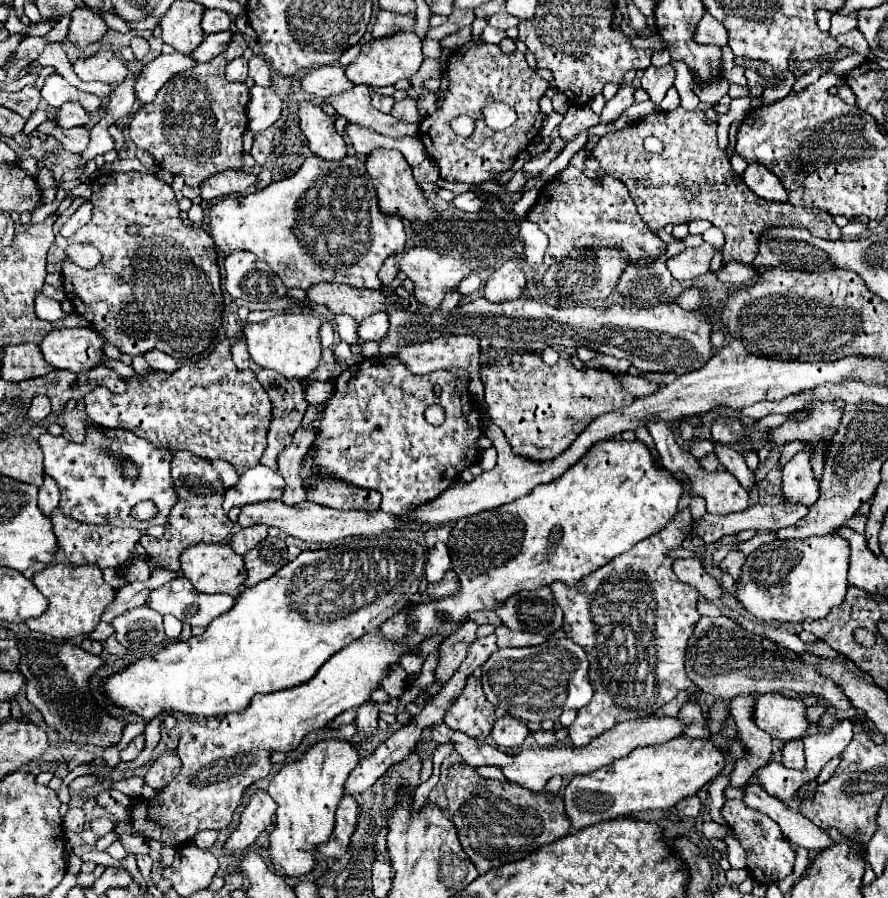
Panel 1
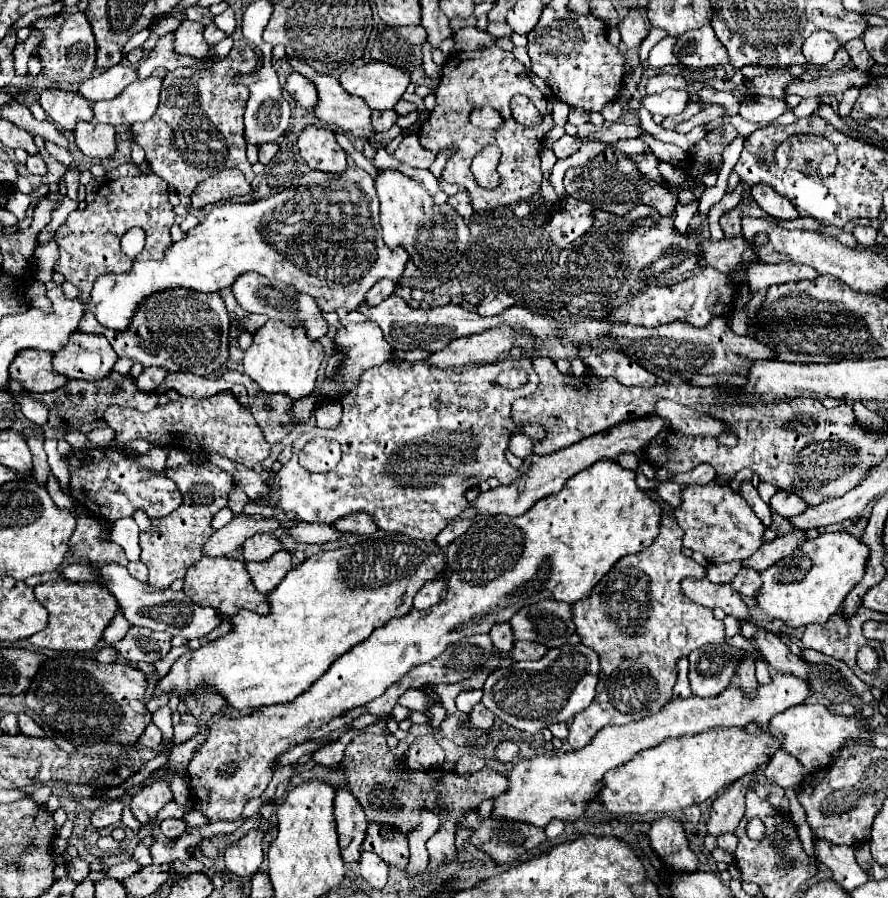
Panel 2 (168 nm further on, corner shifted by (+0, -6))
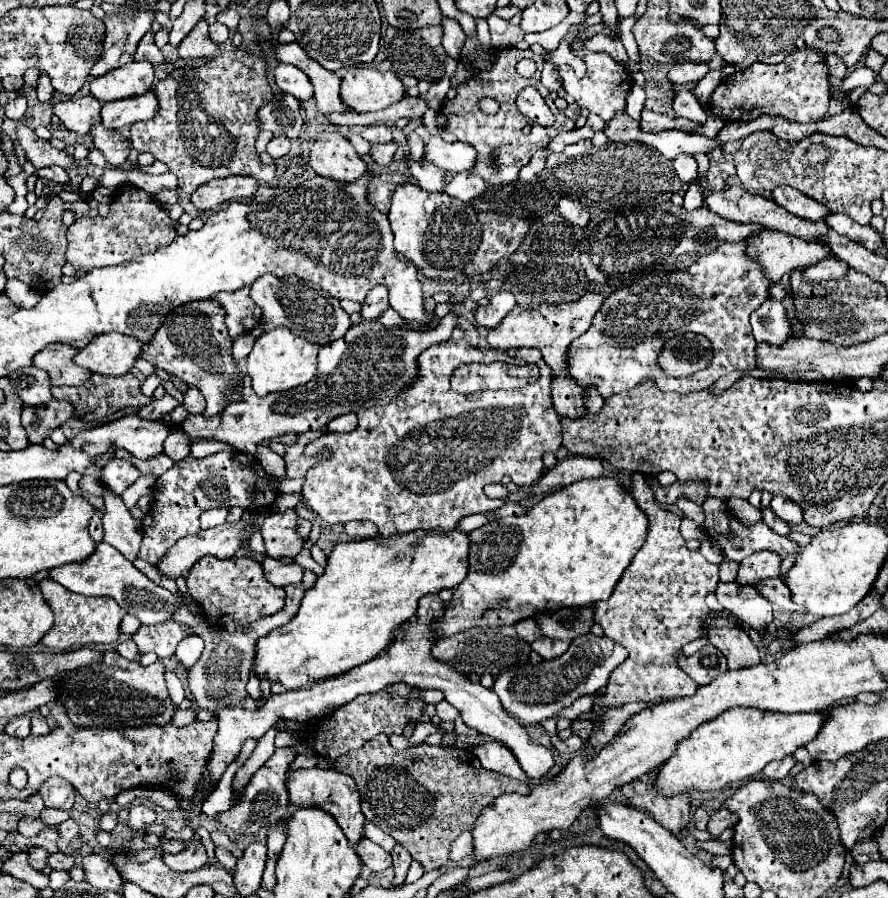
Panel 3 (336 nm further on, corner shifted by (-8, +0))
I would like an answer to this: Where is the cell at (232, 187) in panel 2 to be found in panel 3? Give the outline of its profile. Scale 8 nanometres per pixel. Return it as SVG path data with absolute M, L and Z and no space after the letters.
M227 177L227 179L215 179L211 183L203 183L197 187L197 191L191 195L193 205L199 211L207 211L217 207L225 201L237 201L241 197L253 197L257 193L257 179L251 177Z

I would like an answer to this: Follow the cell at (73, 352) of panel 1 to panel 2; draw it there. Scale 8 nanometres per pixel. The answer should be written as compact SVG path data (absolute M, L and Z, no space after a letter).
M73 333L67 347L53 355L53 369L67 379L105 379L117 361L117 353L103 335Z

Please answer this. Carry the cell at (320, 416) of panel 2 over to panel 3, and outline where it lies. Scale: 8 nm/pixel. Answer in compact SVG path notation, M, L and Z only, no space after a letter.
M347 413L347 415L339 415L339 419L331 419L331 423L327 425L329 431L353 431L357 427L357 415L355 413Z

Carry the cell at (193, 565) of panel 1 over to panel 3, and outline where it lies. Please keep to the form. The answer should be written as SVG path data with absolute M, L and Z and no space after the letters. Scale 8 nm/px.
M213 555L199 559L199 563L195 563L187 575L187 589L195 603L201 605L205 619L213 625L225 623L227 619L247 625L261 615L281 611L285 605L285 591L281 587L273 587L265 579L261 565L247 555L235 555L227 561L215 559Z

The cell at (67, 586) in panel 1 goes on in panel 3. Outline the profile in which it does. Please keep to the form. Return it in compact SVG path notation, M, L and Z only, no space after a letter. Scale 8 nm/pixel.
M49 577L39 581L39 587L43 593L43 599L49 603L49 607L55 613L55 623L53 623L51 631L47 635L43 635L43 639L41 639L43 645L47 645L51 649L59 649L59 651L71 651L71 649L81 649L81 647L87 647L93 643L109 645L119 639L119 623L127 611L123 611L115 603L115 599L75 595L73 591L67 591L63 585L55 583Z

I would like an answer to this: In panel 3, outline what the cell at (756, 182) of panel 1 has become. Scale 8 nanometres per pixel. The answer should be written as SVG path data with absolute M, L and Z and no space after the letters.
M777 187L771 193L771 197L777 205L783 205L783 209L787 209L789 213L793 213L801 219L821 221L825 215L829 215L829 211L821 203L817 203L815 199L803 195L801 191L797 191L793 187Z

